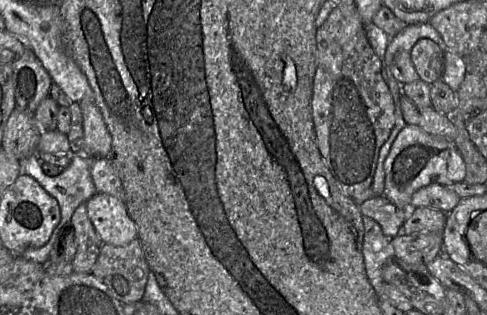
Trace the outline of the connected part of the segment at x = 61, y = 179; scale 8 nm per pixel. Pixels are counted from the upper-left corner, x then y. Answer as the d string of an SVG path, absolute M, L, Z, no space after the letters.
M73 154L70 165L54 177L44 174L37 155L20 161L21 173L34 178L44 190L54 197L60 207L61 219L55 227L70 227L75 210L95 195L96 188L90 172L90 158L84 154Z

